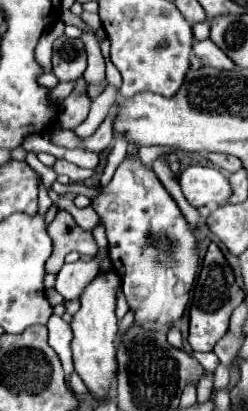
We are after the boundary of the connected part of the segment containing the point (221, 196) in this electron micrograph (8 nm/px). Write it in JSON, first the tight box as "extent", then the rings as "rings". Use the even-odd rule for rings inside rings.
{"extent":[178,166,232,208],"rings":[[[188,166],[180,178],[178,184],[186,196],[186,200],[200,208],[206,204],[226,204],[232,188],[228,178],[218,170],[218,168],[210,168],[210,166]]]}

